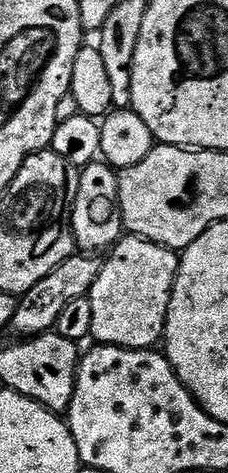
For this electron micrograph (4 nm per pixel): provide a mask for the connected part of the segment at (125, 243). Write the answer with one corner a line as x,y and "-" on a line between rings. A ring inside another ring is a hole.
124,236
115,243
109,257
108,262
100,265
89,295
93,304
91,338
98,345
120,346
126,350
158,347
167,329
169,300
179,271
180,255
144,238

